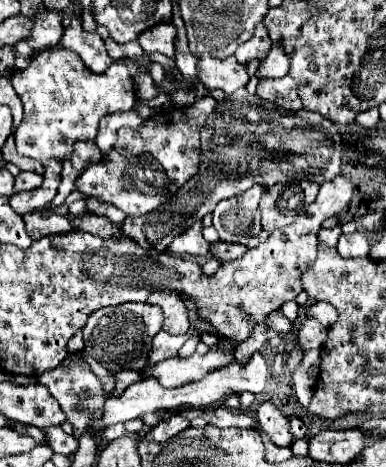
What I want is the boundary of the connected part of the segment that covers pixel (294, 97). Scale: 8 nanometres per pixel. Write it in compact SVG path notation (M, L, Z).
M288 75L280 77L280 79L260 79L256 93L266 101L272 101L272 103L284 107L286 111L302 109L300 95L296 93L296 83Z

